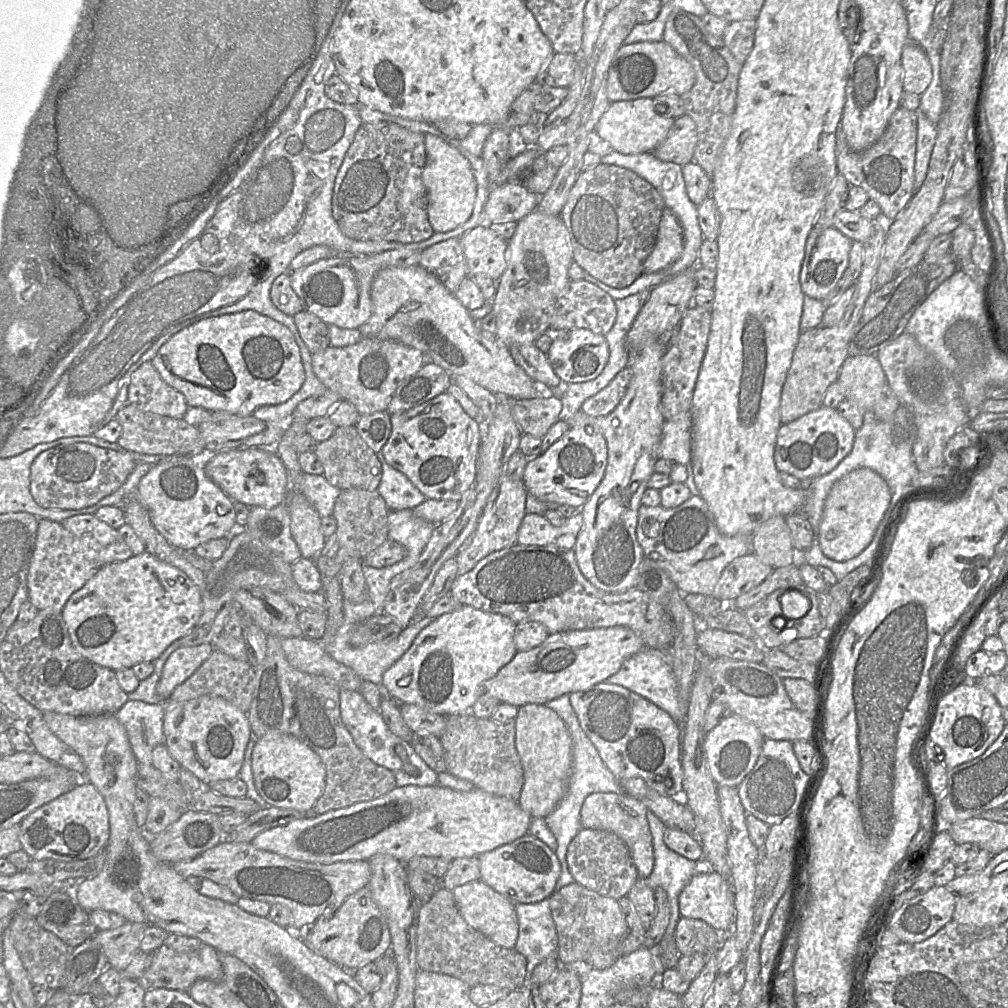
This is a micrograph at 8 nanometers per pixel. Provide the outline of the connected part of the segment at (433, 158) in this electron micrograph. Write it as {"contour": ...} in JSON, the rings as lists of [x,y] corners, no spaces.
{"contour":[[[424,134],[426,164],[422,181],[427,190],[427,213],[434,232],[448,232],[472,215],[477,195],[477,182],[468,158],[445,137]]]}

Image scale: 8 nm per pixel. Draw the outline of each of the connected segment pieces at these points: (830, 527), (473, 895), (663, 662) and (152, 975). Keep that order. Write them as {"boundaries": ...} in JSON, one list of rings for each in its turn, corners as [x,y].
{"boundaries":[[[[869,468],[855,469],[837,480],[825,499],[819,526],[819,543],[824,555],[843,562],[860,554],[873,539],[890,500],[886,481]]],[[[480,879],[457,886],[452,893],[459,913],[469,926],[484,934],[496,945],[507,949],[514,948],[518,937],[518,919],[514,902]]],[[[645,648],[624,661],[620,670],[602,683],[622,686],[654,703],[666,711],[677,724],[682,724],[687,708],[679,702],[677,682],[674,677],[667,653],[657,649]]],[[[168,934],[163,944],[152,953],[152,962],[137,983],[145,990],[164,988],[188,992],[198,979],[213,982],[222,980],[224,972],[219,952],[201,940],[179,934]]]]}

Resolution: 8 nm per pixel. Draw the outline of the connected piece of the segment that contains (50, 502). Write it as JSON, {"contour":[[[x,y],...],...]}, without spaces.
{"contour":[[[89,443],[57,446],[42,452],[32,463],[30,492],[35,502],[43,508],[86,508],[117,491],[132,473],[136,463],[127,452]]]}

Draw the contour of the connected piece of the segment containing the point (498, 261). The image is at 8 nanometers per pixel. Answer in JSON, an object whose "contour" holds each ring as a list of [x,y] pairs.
{"contour":[[[481,223],[460,238],[468,267],[468,276],[486,274],[496,283],[506,269],[508,241]]]}

